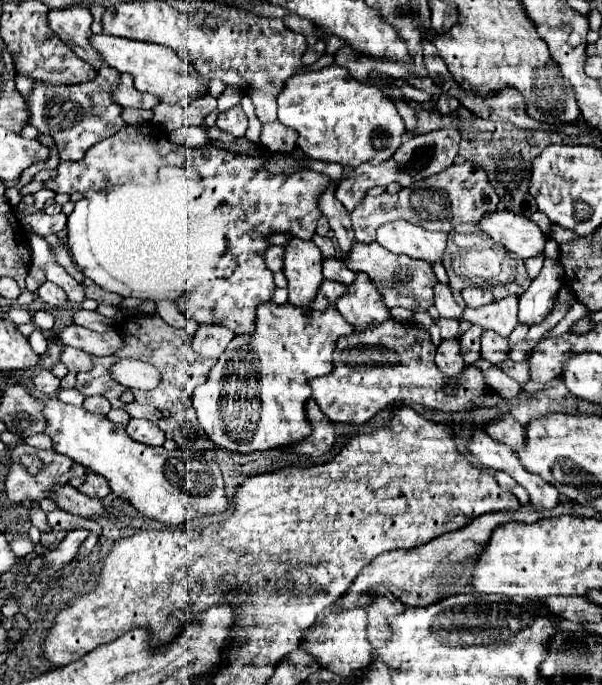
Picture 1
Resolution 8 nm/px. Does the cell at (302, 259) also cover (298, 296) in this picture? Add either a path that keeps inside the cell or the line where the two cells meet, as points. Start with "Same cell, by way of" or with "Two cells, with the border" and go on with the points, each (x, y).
Same cell, by way of (304, 293)

